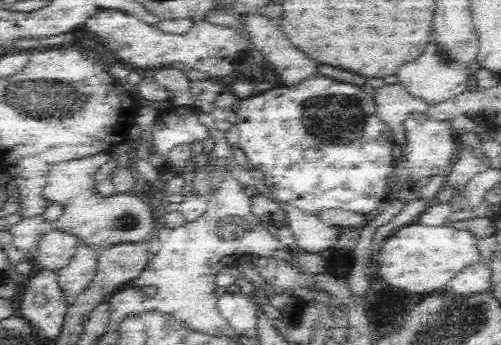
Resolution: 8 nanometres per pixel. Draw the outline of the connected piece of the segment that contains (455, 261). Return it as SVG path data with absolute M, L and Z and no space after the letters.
M414 222L397 229L392 237L388 237L382 251L374 255L378 259L378 275L396 289L404 289L408 293L432 293L444 289L462 269L482 262L477 248L478 239L466 230Z

